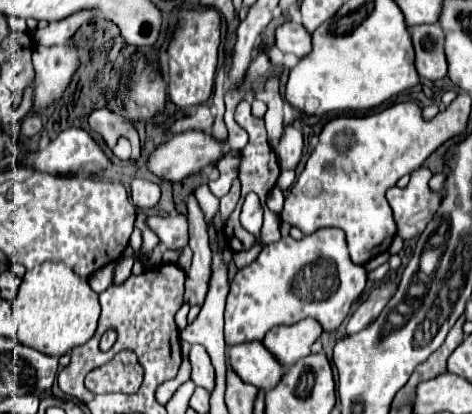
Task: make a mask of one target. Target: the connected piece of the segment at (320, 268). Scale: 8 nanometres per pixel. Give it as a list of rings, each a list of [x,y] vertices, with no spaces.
[[[320,228],[302,240],[282,238],[264,246],[260,256],[232,278],[224,312],[226,344],[262,340],[270,328],[296,324],[304,318],[318,320],[324,332],[336,330],[364,286],[366,270],[350,260],[346,236],[340,228]]]

